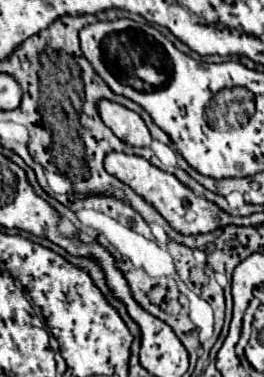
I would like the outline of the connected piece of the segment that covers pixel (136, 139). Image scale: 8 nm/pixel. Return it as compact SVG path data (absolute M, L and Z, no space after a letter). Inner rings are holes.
M107 100L99 102L99 114L101 114L101 120L105 122L105 126L111 128L113 134L121 142L125 142L129 146L149 146L151 144L153 138L139 114L135 114L115 102L107 102Z

